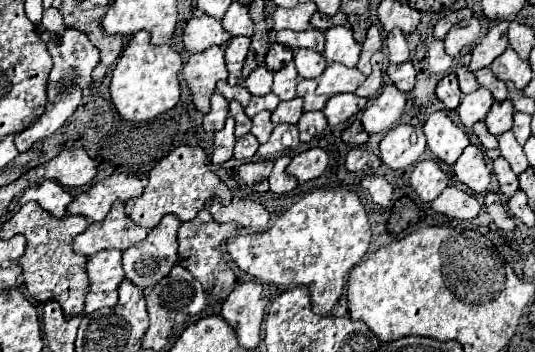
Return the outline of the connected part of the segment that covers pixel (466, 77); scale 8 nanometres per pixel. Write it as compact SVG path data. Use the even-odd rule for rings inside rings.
M459 62L459 64L457 64L457 68L455 68L455 74L457 74L457 78L459 78L459 86L461 86L461 92L463 92L463 94L475 92L475 90L479 88L479 84L477 84L475 76L467 70L467 64Z

